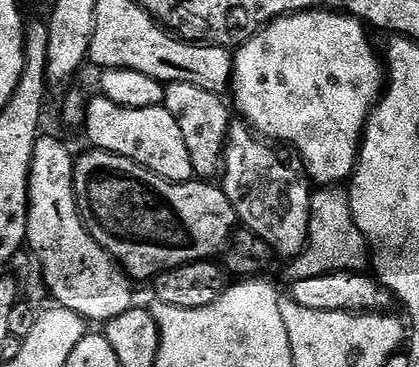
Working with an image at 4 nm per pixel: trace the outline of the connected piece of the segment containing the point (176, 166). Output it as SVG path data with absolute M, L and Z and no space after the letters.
M98 93L91 103L89 100L85 104L85 109L84 132L90 138L91 148L128 157L128 161L136 161L136 165L173 183L188 183L195 178L192 157L188 157L188 145L184 145L184 133L165 105L132 109L116 105L116 101L108 101L108 97Z

